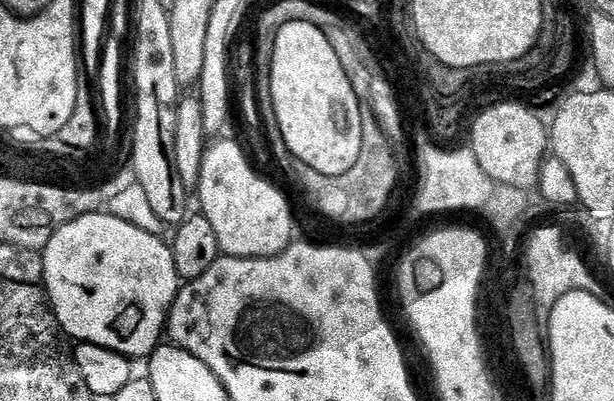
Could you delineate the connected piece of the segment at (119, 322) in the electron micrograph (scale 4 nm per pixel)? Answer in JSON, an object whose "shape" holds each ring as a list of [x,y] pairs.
{"shape":[[[102,210],[56,230],[44,249],[44,291],[63,333],[70,338],[75,336],[75,341],[95,344],[127,358],[149,357],[163,339],[170,307],[180,287],[174,253],[164,241],[162,236],[144,234],[144,230],[136,230],[136,226],[128,226],[128,222],[120,222],[120,218]]]}

